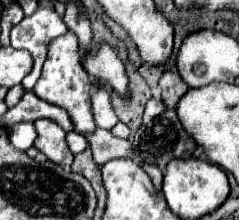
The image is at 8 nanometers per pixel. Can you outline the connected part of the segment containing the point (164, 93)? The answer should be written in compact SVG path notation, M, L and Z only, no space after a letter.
M165 71L159 81L159 87L161 87L161 99L167 105L167 109L175 109L183 93L187 93L189 89L187 83L175 71Z

